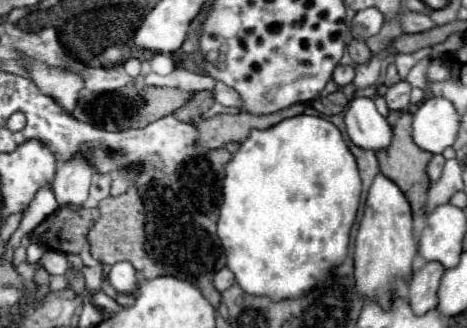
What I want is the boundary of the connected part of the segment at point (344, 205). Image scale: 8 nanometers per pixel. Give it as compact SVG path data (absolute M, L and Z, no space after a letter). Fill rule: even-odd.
M300 114L268 130L252 130L226 164L218 218L218 238L226 254L226 266L234 272L242 290L278 302L298 298L316 284L322 284L328 270L346 258L350 228L360 204L360 190L362 182L356 158L330 120Z

